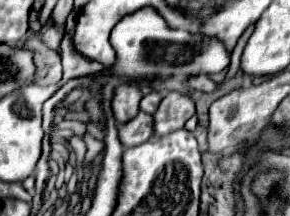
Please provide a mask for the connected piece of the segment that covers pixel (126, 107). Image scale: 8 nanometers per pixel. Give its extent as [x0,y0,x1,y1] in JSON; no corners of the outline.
[111,85,143,123]

